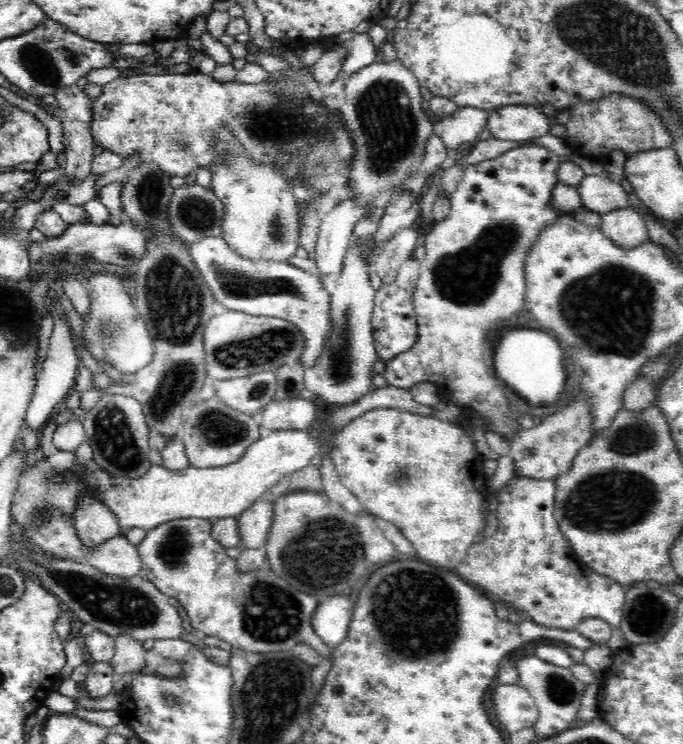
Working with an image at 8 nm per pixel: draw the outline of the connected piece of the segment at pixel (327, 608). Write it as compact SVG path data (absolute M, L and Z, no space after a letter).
M331 596L319 604L313 618L315 634L333 649L346 641L355 604L348 596Z

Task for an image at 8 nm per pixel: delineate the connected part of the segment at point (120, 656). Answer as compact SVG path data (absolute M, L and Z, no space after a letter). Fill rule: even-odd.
M118 636L115 639L112 662L116 678L128 673L137 675L149 665L147 650L144 649L142 642L132 636Z

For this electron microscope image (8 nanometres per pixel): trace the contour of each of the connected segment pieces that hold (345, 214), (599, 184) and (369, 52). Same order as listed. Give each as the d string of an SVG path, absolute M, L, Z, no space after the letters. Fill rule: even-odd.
M349 198L321 215L314 255L321 278L341 272L352 240L352 229L362 212L364 207Z
M606 175L586 176L579 184L582 206L601 215L629 206L629 194Z
M369 31L356 33L348 42L346 49L347 53L341 68L343 74L354 74L365 66L376 62L377 49Z

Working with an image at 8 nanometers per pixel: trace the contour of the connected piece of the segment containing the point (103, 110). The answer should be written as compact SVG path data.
M145 70L137 75L118 77L105 84L103 93L93 102L94 120L92 120L92 139L94 145L110 151L128 160L133 154L140 157L139 164L148 163L159 166L160 170L170 177L187 177L200 166L214 172L222 163L219 158L223 152L215 148L215 135L226 125L238 143L250 153L252 161L261 164L274 164L284 170L286 181L294 182L298 174L304 176L309 191L327 195L332 186L342 186L350 190L348 172L340 172L340 164L350 170L350 162L354 158L354 142L342 114L339 110L329 110L325 104L318 103L306 95L300 99L298 95L278 95L274 93L274 83L270 79L259 83L244 81L220 82L212 74L204 74L192 70L188 73L169 74L161 70Z

